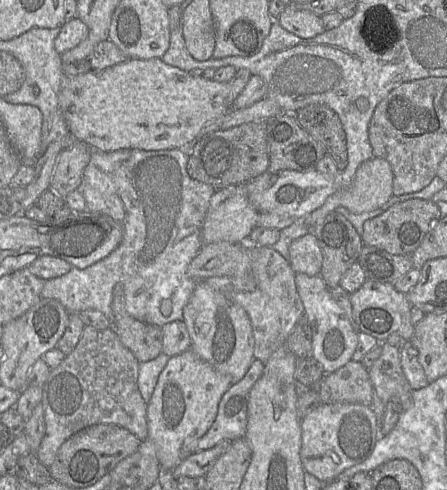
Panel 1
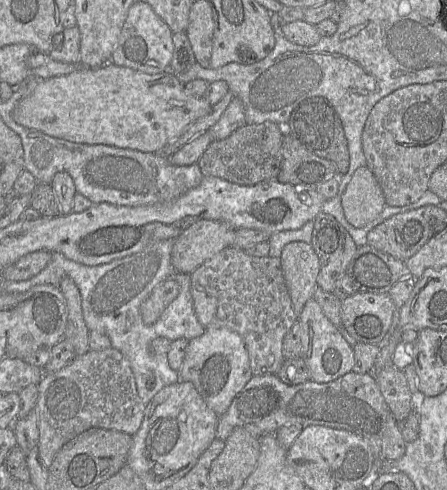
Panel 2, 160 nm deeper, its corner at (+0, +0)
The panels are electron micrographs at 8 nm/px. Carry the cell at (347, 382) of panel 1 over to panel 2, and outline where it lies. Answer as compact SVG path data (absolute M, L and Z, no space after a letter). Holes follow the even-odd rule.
M350 371L330 382L317 383L309 379L294 385L284 383L276 374L253 375L227 411L218 417L215 438L225 441L236 428L243 428L258 438L274 434L287 425L323 425L343 429L367 442L374 455L376 474L381 471L381 463L385 460L381 449L390 416L389 407L371 372Z

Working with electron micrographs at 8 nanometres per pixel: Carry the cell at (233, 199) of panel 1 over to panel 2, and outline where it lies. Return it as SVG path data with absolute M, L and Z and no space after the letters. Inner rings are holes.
M199 220L175 240L171 262L176 273L191 274L204 261L231 246L236 229L217 220Z

